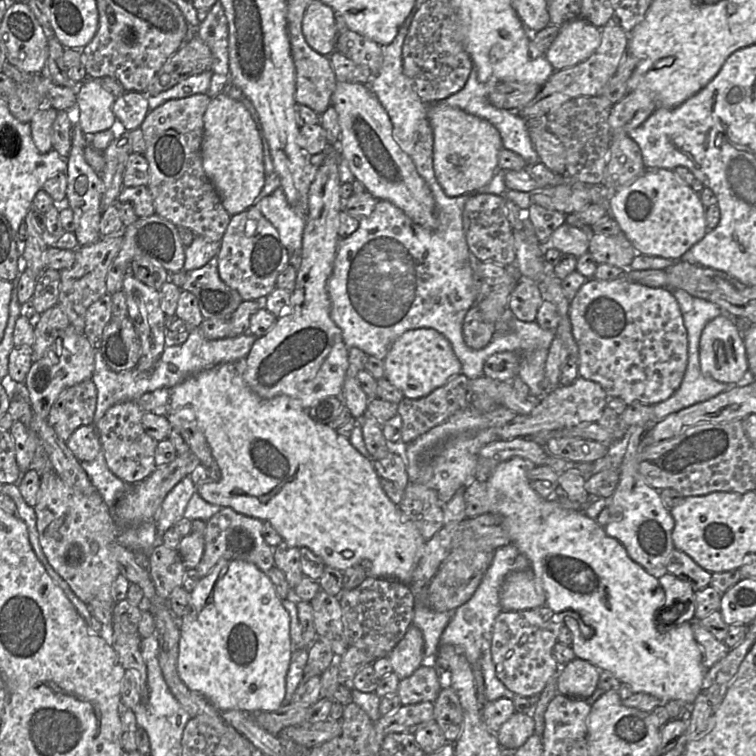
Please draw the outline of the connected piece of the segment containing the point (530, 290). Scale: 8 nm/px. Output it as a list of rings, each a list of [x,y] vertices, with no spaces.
[[[520,278],[509,297],[509,309],[521,321],[533,322],[543,298],[536,282]]]

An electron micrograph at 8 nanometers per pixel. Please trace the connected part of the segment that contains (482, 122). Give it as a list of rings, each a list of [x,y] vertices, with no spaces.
[[[445,104],[430,105],[427,117],[433,132],[433,169],[439,185],[449,197],[477,193],[499,170],[498,153],[504,147],[498,130],[485,119]]]

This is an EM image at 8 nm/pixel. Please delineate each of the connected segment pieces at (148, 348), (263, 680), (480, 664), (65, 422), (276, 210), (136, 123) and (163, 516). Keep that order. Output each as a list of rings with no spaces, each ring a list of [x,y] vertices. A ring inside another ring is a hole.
[[[130,271],[123,280],[129,318],[141,342],[141,355],[136,368],[152,369],[166,346],[165,313],[161,308],[159,290],[136,279]]]
[[[222,559],[217,562],[206,576],[200,578],[191,595],[191,611],[181,618],[179,652],[177,671],[185,686],[195,693],[204,696],[218,711],[239,710],[249,714],[260,712],[273,712],[282,706],[285,697],[285,681],[292,656],[290,638],[290,616],[282,605],[275,587],[269,577],[253,563],[243,560]]]
[[[513,544],[496,549],[492,563],[477,590],[466,603],[452,612],[452,617],[440,638],[440,644],[454,645],[456,654],[466,656],[472,667],[473,674],[475,672],[474,669],[481,669],[485,682],[485,701],[495,701],[499,698],[508,698],[513,701],[518,696],[510,691],[497,677],[495,665],[492,660],[491,644],[494,622],[503,611],[500,604],[501,586],[511,572],[528,569],[529,561]]]
[[[93,380],[80,382],[58,396],[47,418],[48,423],[67,442],[78,427],[93,424],[96,403],[97,388]]]
[[[282,187],[256,200],[253,206],[257,207],[277,229],[280,240],[289,253],[289,258],[291,254],[301,254],[306,215],[298,214],[289,205]]]
[[[126,91],[116,97],[113,112],[127,131],[140,128],[149,113],[148,97],[143,92]]]
[[[190,476],[180,480],[166,495],[157,513],[157,536],[161,537],[174,523],[184,517],[187,504],[196,492],[197,485]]]

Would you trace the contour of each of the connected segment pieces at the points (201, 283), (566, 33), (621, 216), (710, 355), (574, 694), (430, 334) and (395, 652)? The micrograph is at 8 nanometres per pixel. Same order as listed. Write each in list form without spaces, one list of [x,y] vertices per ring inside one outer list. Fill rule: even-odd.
[[[217,256],[201,268],[170,273],[169,281],[197,298],[204,319],[230,319],[244,301],[236,290],[220,278]]]
[[[571,20],[560,26],[545,57],[555,71],[564,70],[588,59],[601,39],[601,30],[587,20]]]
[[[658,168],[647,169],[630,186],[611,193],[609,201],[610,215],[619,223],[622,232],[630,240],[638,253],[679,260],[708,232],[706,207],[690,185],[687,185],[673,170]]]
[[[719,315],[705,326],[700,338],[700,365],[704,374],[722,383],[736,384],[742,380],[749,370],[743,334],[739,330],[735,318]]]
[[[575,658],[558,673],[558,693],[570,698],[590,698],[598,686],[599,674],[596,666]]]
[[[433,328],[408,330],[391,345],[384,361],[384,378],[399,389],[404,397],[418,399],[461,374],[461,363],[449,340]]]
[[[415,625],[407,630],[404,637],[388,655],[393,672],[400,680],[409,677],[424,664],[424,638]]]

